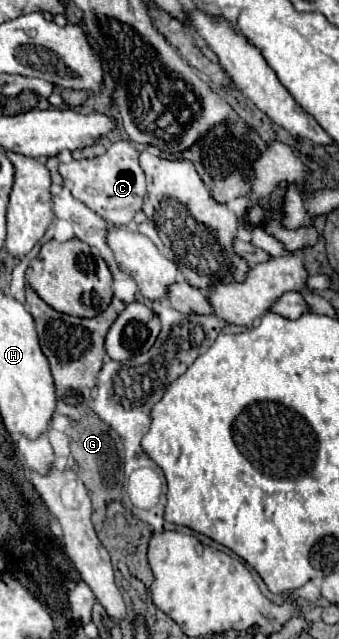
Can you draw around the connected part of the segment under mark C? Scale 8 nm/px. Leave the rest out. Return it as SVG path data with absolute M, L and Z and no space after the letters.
M127 140L111 144L111 148L105 154L95 156L91 160L71 160L69 164L59 164L59 172L61 172L61 176L67 182L71 182L71 194L73 194L73 198L77 198L85 206L89 206L93 212L97 212L101 218L105 218L111 224L127 224L127 222L131 222L133 216L143 206L145 172L139 166L139 152L137 152L137 148L131 142L127 142Z

